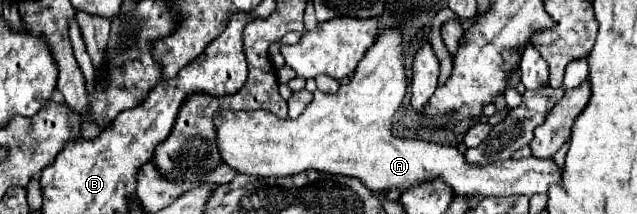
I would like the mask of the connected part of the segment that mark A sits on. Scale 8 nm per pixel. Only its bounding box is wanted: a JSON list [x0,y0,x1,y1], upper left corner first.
[213,25,561,197]

